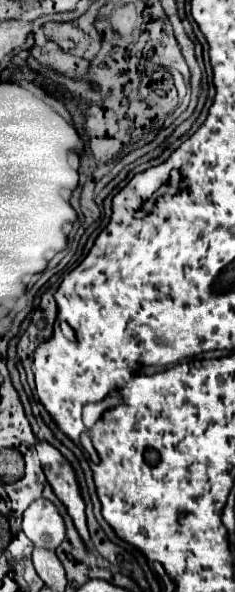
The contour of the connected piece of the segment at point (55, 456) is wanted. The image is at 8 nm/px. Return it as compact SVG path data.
M46 440L36 444L36 452L38 452L40 464L44 468L44 474L50 482L54 494L64 502L82 540L86 544L90 544L90 536L88 536L88 528L86 528L86 514L84 514L86 504L82 500L82 492L80 492L72 464Z

